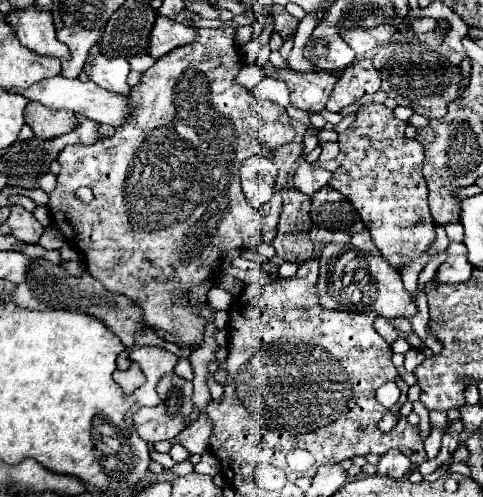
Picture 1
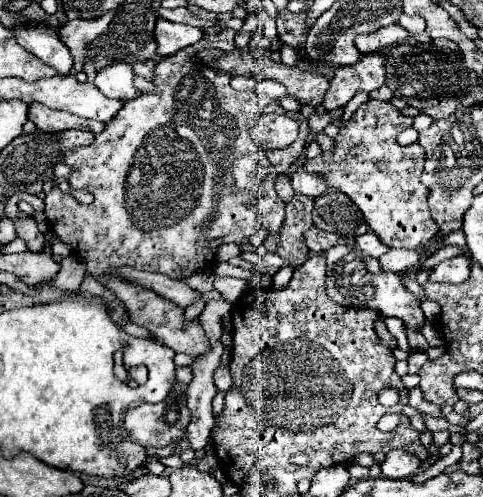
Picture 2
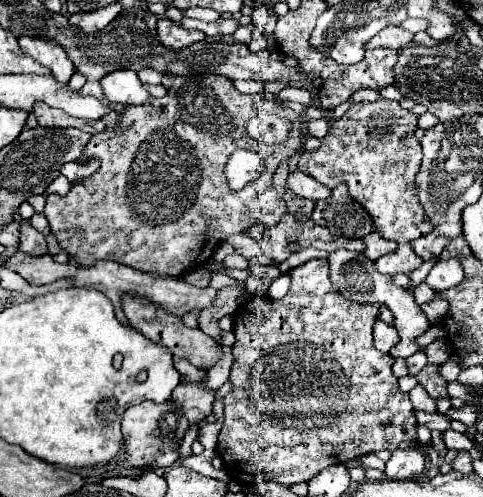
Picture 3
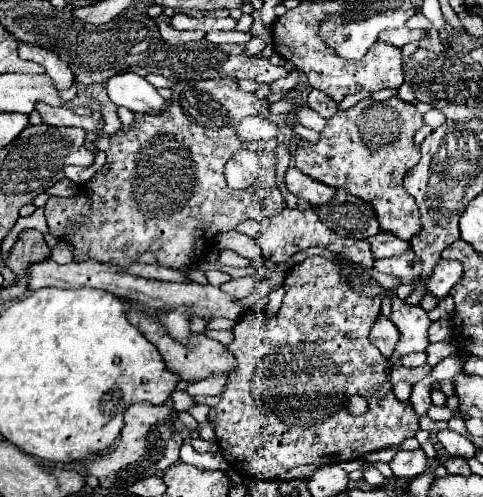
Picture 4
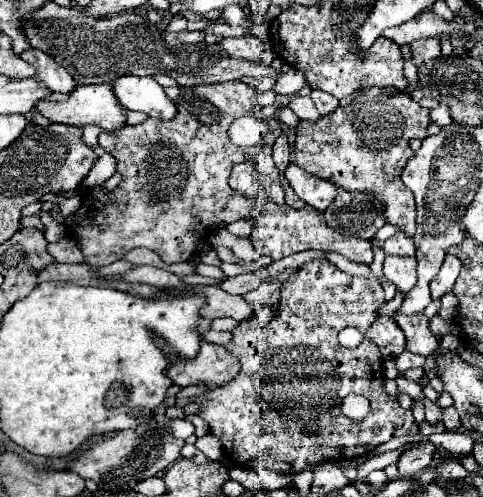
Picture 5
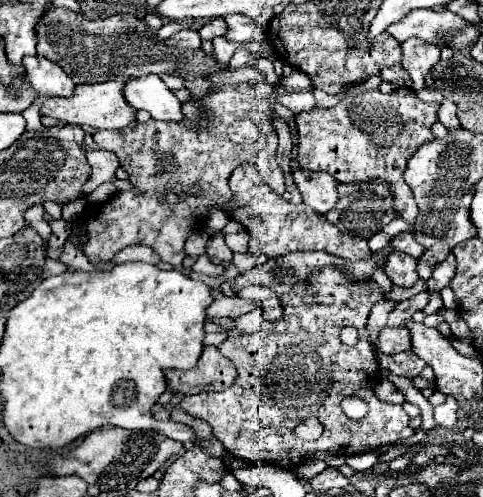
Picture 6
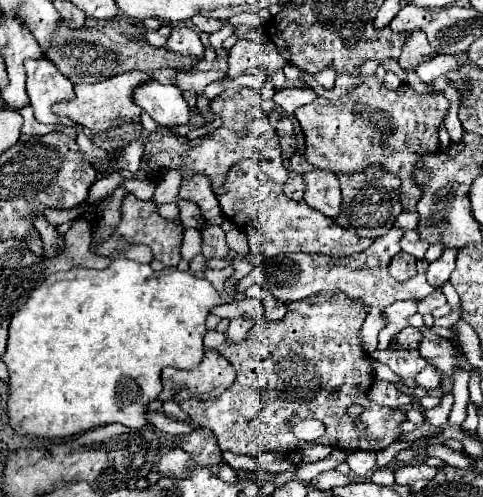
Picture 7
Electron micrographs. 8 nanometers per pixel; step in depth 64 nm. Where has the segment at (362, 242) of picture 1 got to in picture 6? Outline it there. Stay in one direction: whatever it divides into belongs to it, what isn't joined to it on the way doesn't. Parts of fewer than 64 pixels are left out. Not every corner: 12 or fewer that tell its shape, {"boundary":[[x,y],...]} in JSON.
{"boundary":[[412,232],[392,238],[392,246],[400,252],[424,256],[424,246],[416,242]]}

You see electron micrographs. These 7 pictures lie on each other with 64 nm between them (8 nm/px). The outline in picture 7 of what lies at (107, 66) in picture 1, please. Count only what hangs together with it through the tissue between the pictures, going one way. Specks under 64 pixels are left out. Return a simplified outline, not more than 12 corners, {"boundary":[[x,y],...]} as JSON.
{"boundary":[[156,80],[136,88],[134,102],[162,126],[192,116],[180,88]]}

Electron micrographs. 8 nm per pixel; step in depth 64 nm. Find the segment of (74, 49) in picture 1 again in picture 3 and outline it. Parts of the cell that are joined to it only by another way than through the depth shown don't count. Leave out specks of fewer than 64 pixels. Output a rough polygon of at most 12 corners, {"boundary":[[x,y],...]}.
{"boundary":[[108,4],[96,12],[78,12],[70,24],[82,32],[102,30],[122,10],[122,4]]}

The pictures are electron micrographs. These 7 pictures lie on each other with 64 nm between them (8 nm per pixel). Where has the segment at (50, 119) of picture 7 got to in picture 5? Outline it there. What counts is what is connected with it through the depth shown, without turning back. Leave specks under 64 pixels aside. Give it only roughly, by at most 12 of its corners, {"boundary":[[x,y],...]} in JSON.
{"boundary":[[44,52],[20,58],[36,68],[34,78],[48,90],[70,94],[72,76]]}

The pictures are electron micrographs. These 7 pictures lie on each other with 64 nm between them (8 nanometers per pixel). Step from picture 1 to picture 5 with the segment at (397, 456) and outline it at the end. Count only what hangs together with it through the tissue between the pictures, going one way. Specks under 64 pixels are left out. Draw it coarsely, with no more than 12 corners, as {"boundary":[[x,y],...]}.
{"boundary":[[434,444],[410,448],[398,460],[400,476],[414,478],[432,464]]}

